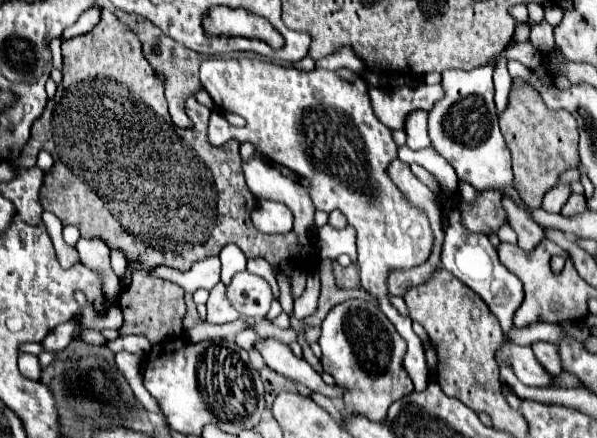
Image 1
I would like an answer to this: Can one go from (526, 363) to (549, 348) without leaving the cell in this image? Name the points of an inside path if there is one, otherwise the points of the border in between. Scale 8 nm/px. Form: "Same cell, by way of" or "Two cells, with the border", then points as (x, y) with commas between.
Two cells, with the border (531, 347), (537, 361), (551, 375), (556, 376)

